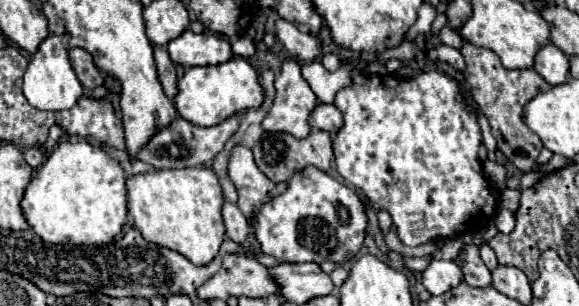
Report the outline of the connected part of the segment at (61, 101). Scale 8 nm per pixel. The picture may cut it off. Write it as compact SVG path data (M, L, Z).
M50 34L42 40L42 44L38 46L38 50L32 54L32 60L24 72L24 96L26 100L34 106L34 108L40 108L40 110L50 110L50 112L56 112L56 110L68 110L72 108L78 98L82 96L84 88L80 84L80 80L76 78L76 72L70 64L70 54L68 54L68 40L70 40L70 34Z

